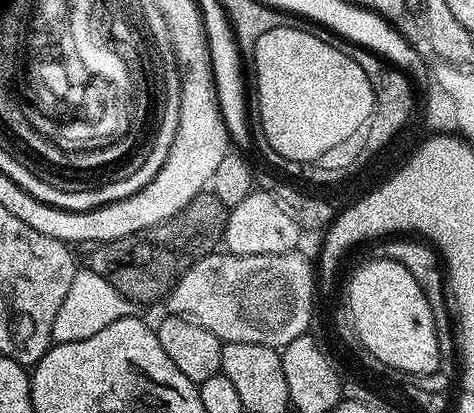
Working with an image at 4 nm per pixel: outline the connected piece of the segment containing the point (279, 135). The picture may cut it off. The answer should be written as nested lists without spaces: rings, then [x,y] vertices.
[[[285,28],[263,32],[253,49],[251,65],[257,73],[257,106],[261,109],[260,133],[265,135],[269,148],[289,161],[316,163],[327,148],[342,143],[360,123],[370,120],[373,114],[374,99],[367,72],[363,72],[363,68],[355,64],[351,56],[339,52],[339,48],[331,48],[331,44],[323,44],[323,40],[318,40],[307,32],[287,32]]]

